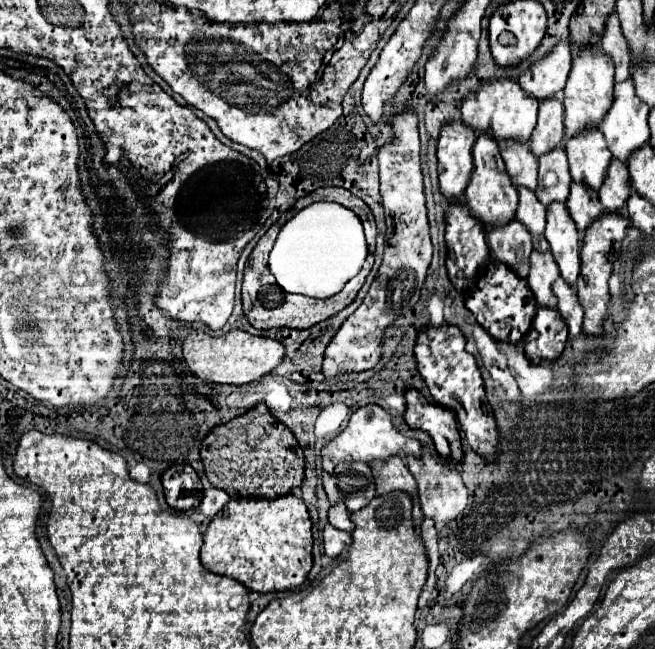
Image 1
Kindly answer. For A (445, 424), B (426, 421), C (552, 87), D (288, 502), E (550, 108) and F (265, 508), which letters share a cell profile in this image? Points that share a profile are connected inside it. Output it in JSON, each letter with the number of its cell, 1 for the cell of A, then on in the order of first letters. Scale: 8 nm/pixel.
{"A":1,"B":1,"C":2,"D":3,"E":4,"F":3}

